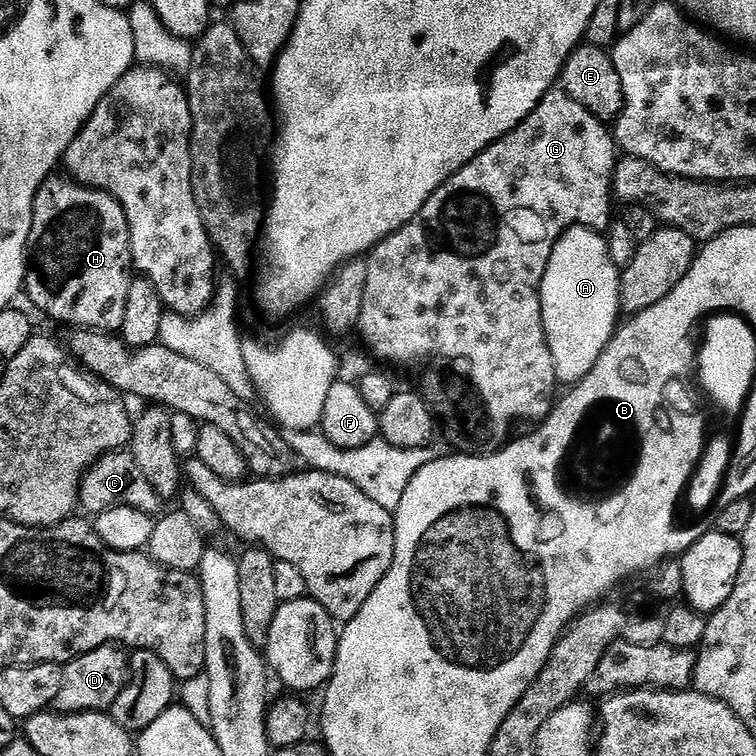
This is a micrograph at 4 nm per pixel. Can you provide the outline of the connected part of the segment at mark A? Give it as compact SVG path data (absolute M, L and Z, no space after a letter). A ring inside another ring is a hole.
M567 228L562 234L562 238L558 238L554 250L550 250L550 262L546 262L546 274L542 278L542 286L540 287L540 301L542 302L542 322L546 330L546 342L550 346L550 358L554 358L554 374L561 385L575 386L580 383L582 378L586 378L586 374L590 374L590 370L594 370L598 358L604 353L613 336L616 335L617 327L622 320L620 273L621 269L617 268L616 263L610 258L607 239L601 233L595 232L593 228Z

